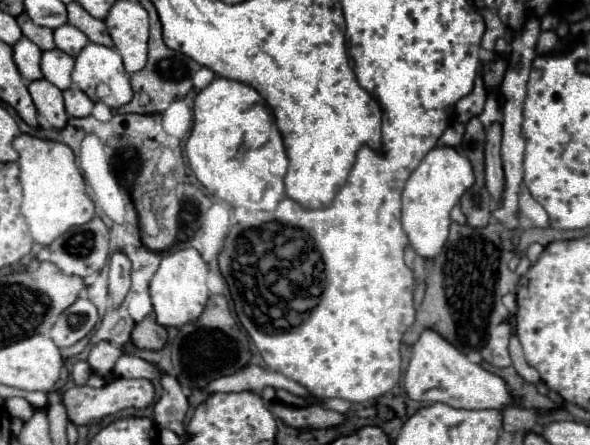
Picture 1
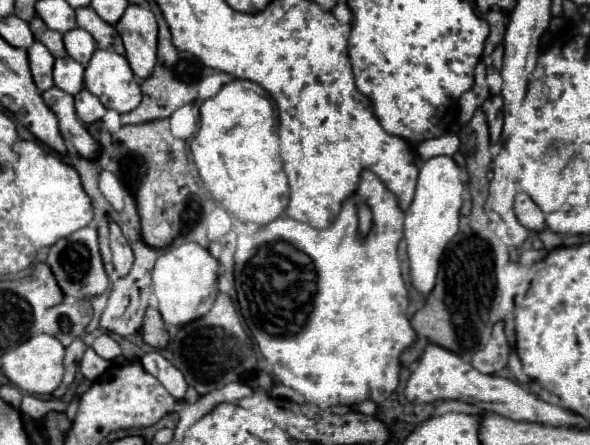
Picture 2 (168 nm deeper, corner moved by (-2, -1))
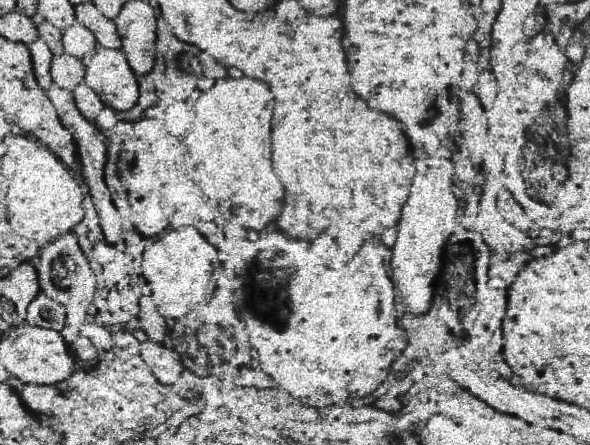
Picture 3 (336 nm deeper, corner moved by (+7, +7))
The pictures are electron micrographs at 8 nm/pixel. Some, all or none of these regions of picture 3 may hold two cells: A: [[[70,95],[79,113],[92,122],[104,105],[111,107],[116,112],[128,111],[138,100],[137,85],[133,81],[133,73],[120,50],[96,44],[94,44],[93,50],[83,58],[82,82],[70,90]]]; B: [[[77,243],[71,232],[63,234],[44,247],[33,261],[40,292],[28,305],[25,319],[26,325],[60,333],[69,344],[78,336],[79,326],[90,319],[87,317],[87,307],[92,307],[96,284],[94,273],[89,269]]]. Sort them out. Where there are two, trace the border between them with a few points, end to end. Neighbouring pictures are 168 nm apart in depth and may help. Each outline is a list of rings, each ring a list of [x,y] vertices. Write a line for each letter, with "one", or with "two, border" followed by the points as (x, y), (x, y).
A: two, border (81, 82), (93, 93), (104, 104)
B: two, border (39, 292), (42, 292), (63, 311), (64, 322), (60, 332)

